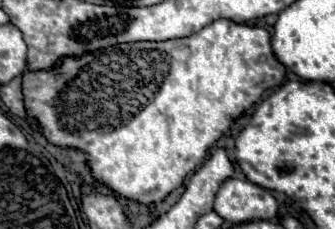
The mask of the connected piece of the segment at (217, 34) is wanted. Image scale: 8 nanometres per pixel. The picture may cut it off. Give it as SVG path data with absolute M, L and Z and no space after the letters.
M217 19L213 23L209 23L207 27L203 27L201 31L183 37L183 39L171 39L171 41L163 41L163 43L151 43L151 41L139 41L139 43L123 43L123 45L115 45L109 47L101 53L91 53L79 59L63 59L63 67L59 67L59 71L35 71L35 73L27 73L23 77L23 93L25 93L25 103L27 103L27 113L31 115L31 119L39 119L39 123L43 123L43 135L53 143L53 145L61 145L61 147L75 147L83 153L89 155L89 167L91 173L101 179L109 189L125 195L127 199L139 201L139 203L159 203L163 201L173 189L177 189L185 175L189 175L207 155L209 147L215 145L215 141L231 127L231 123L243 115L251 105L255 105L261 95L269 89L269 87L277 87L285 81L285 67L283 63L279 63L279 59L275 57L273 49L271 49L271 35L267 29L263 27L251 27L245 23L235 23L231 19Z

